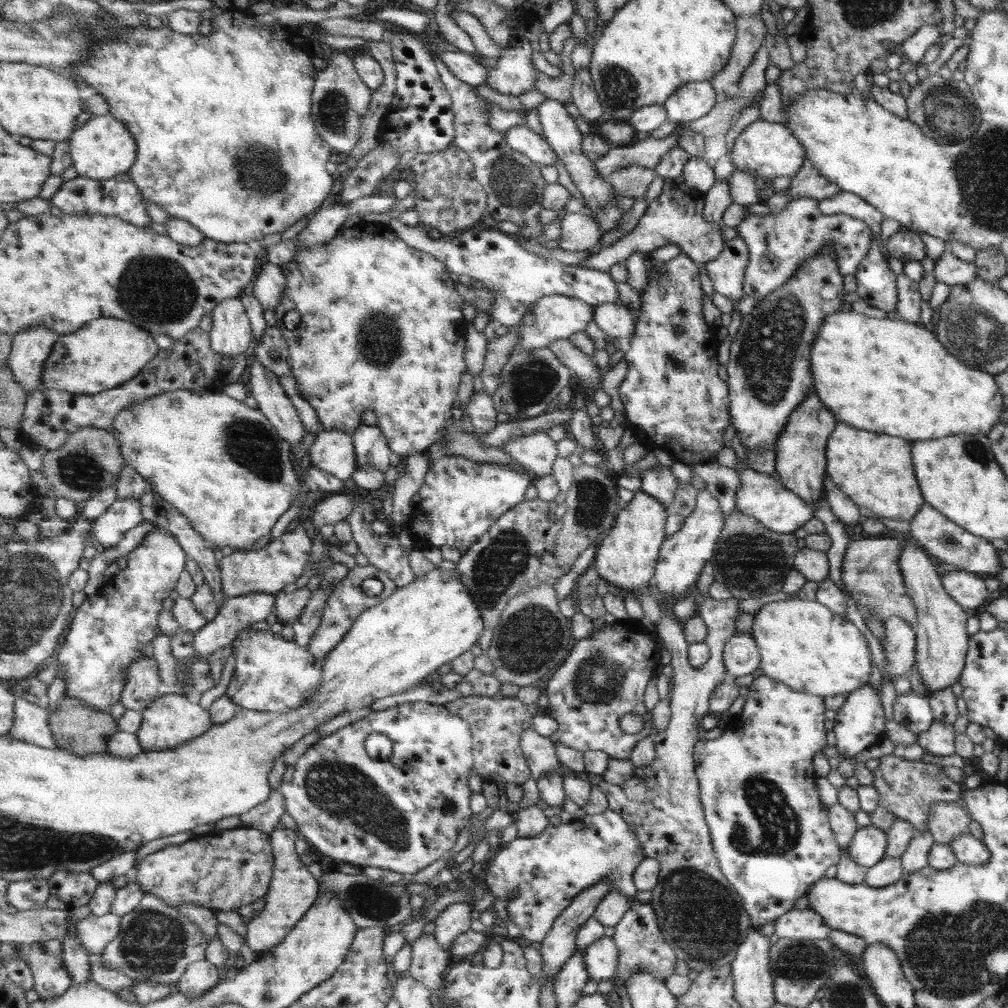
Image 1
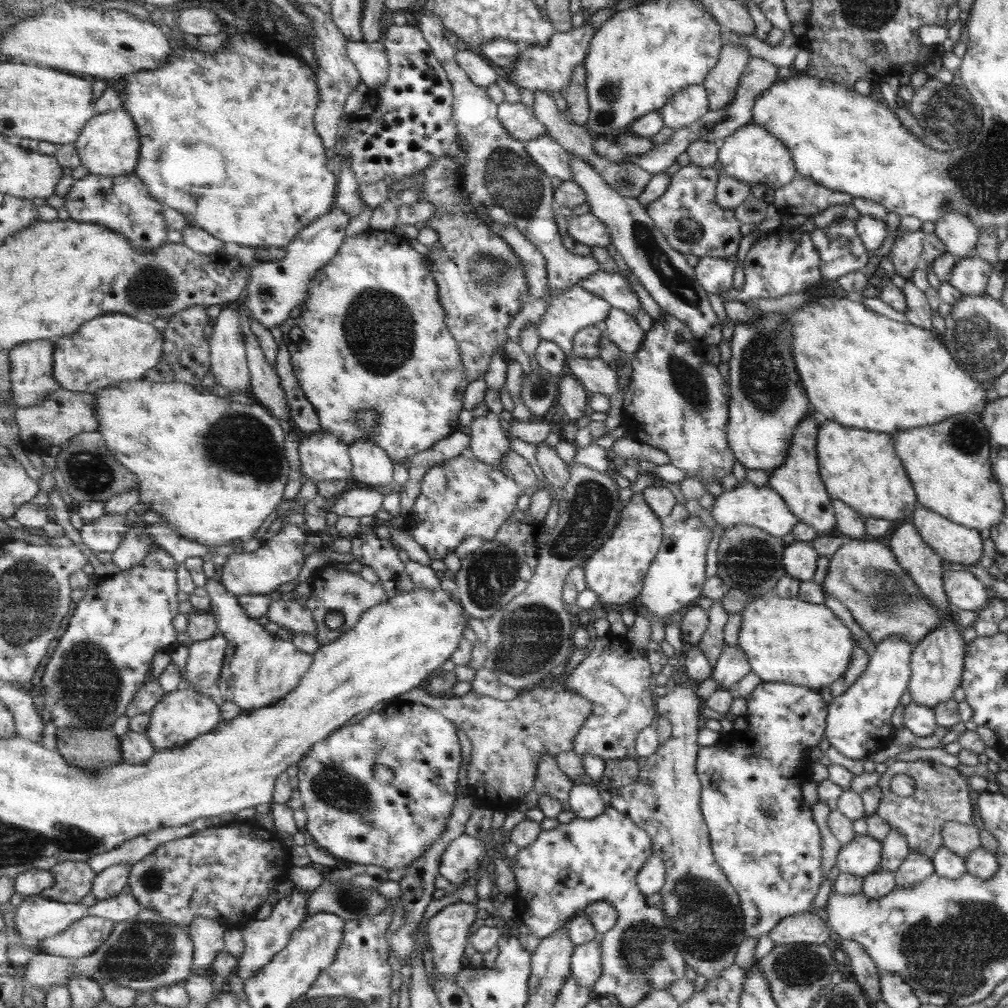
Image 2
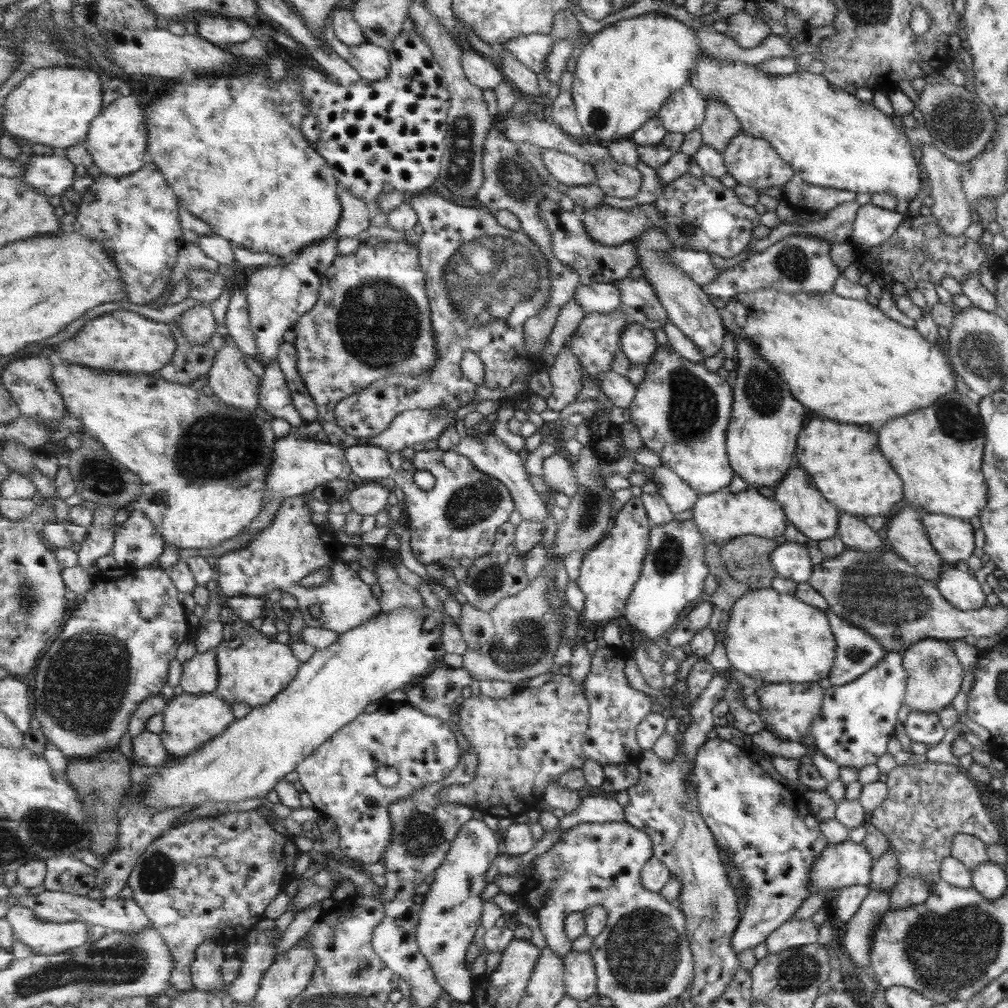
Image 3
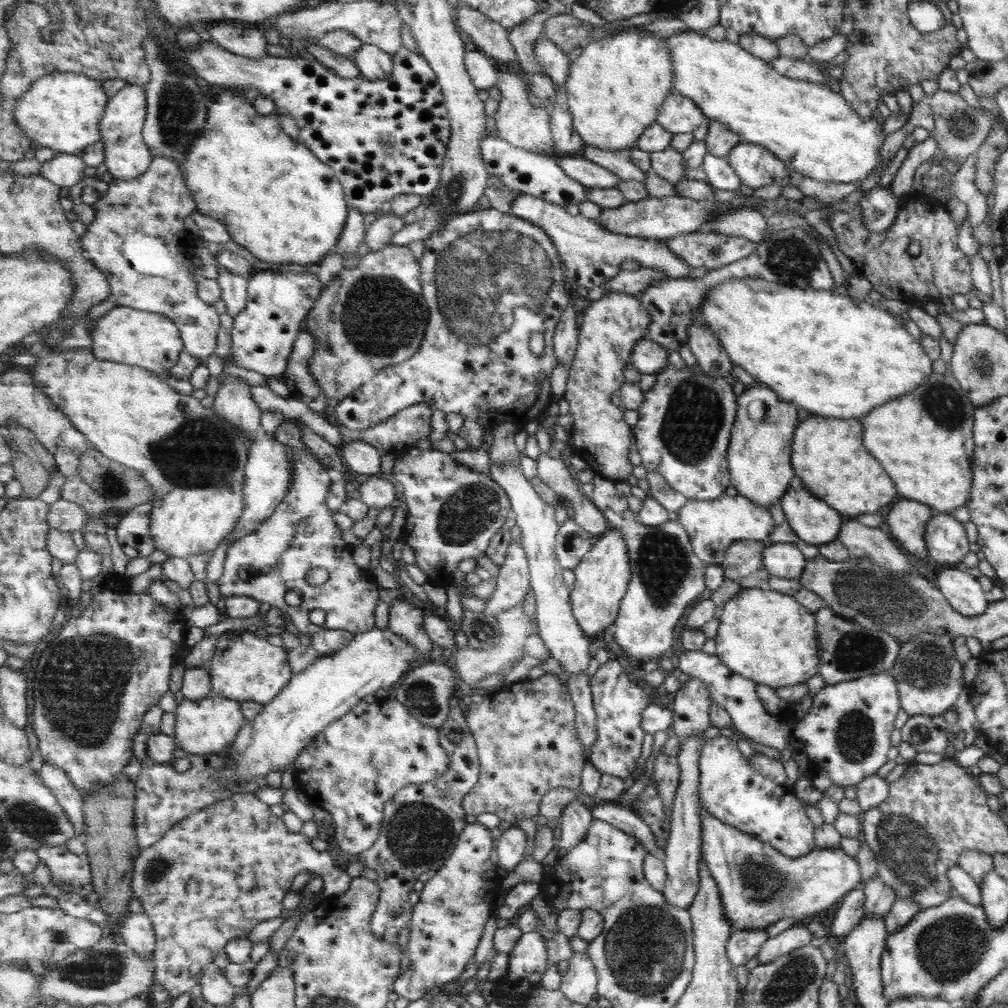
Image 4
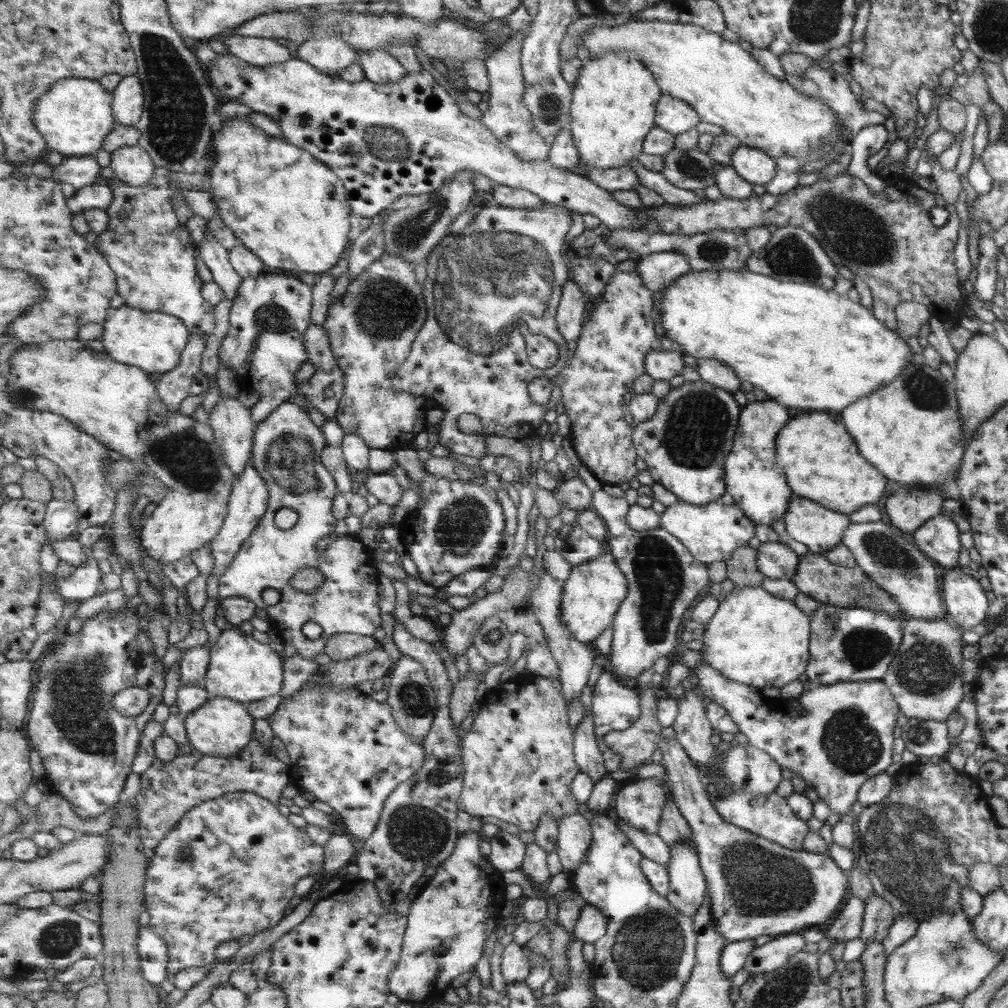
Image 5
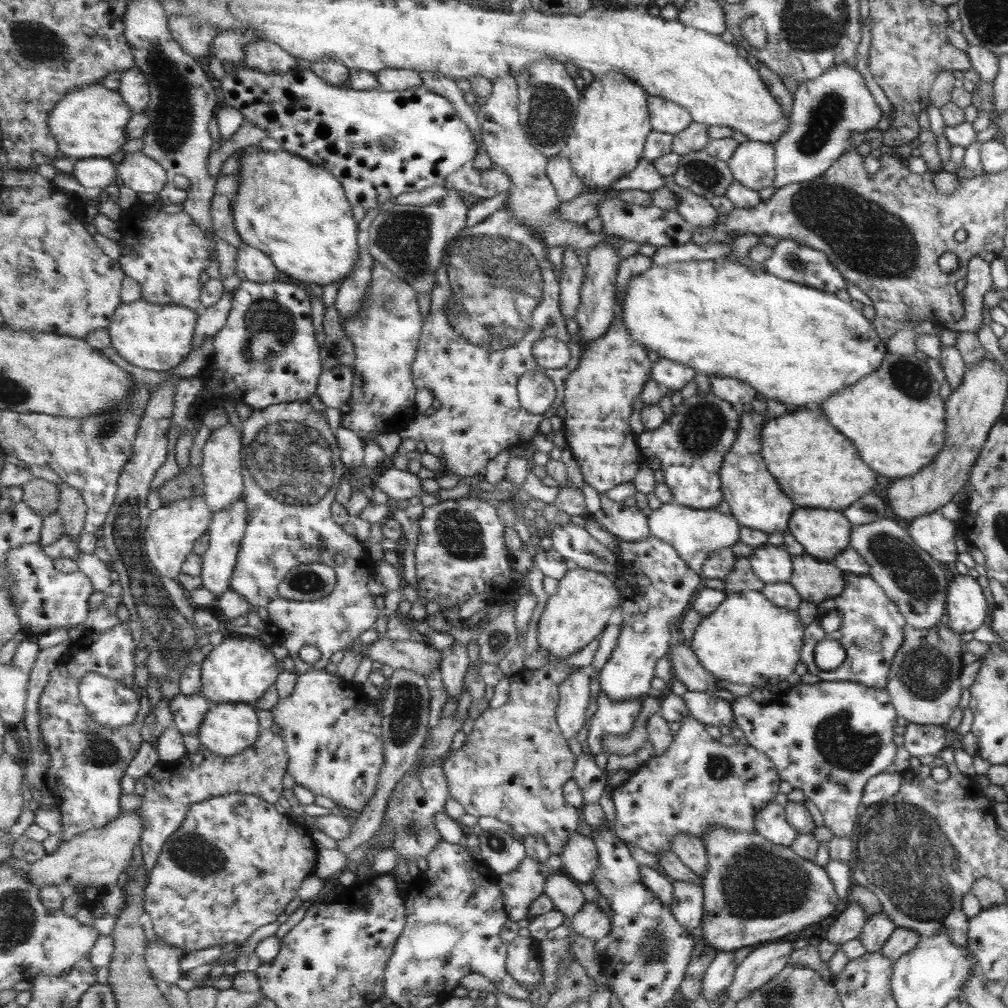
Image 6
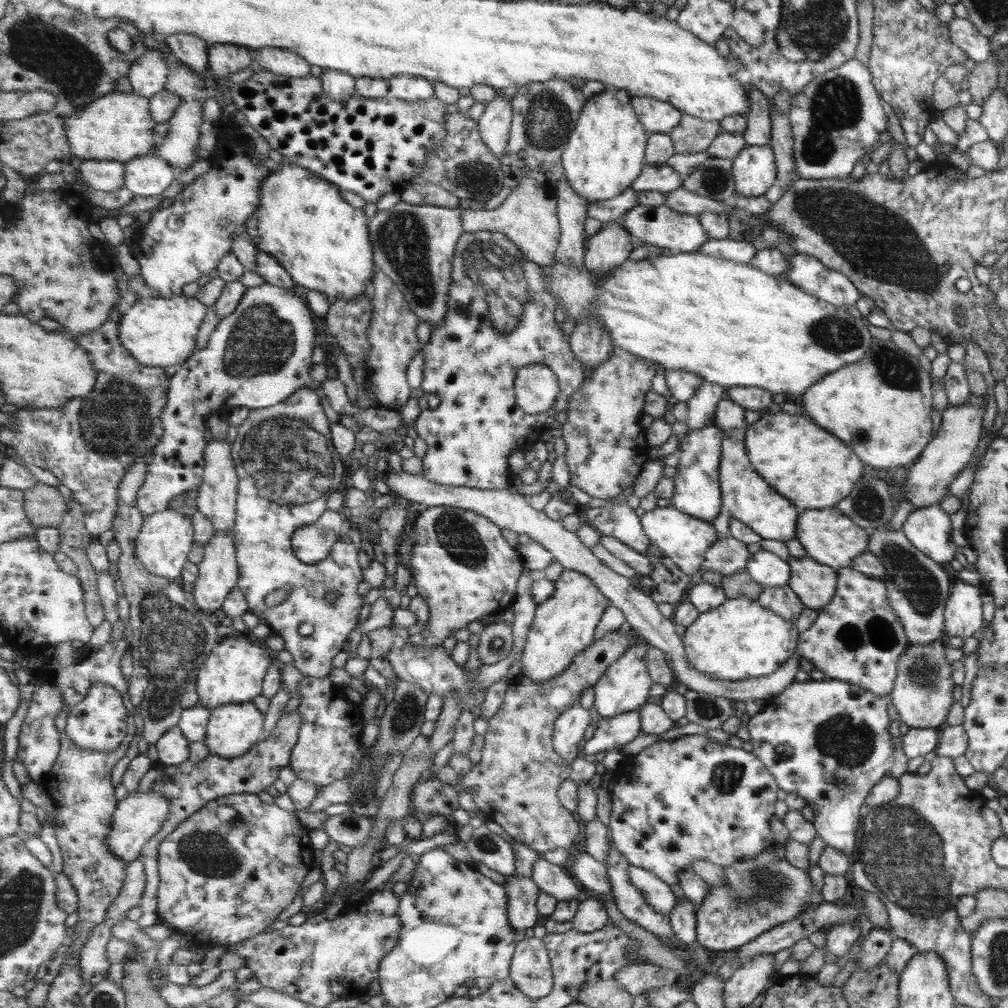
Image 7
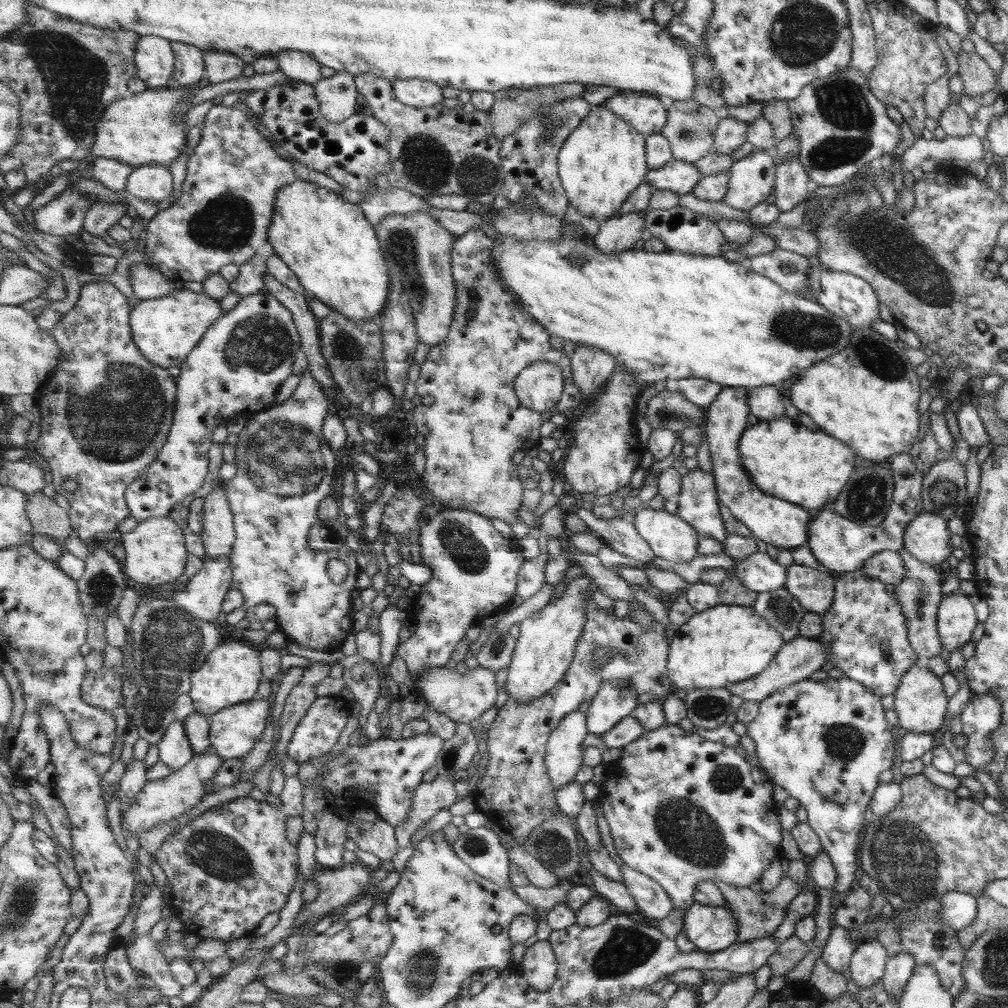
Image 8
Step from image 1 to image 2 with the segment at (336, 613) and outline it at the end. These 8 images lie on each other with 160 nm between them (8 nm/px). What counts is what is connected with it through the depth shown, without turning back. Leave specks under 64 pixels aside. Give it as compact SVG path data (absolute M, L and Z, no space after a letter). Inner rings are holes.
M322 567L318 568L313 574L312 580L312 593L304 601L307 606L312 610L314 619L317 623L318 634L316 639L318 644L325 645L330 644L331 641L337 640L344 632L351 630L357 626L362 614L374 606L389 600L388 594L385 592L384 587L380 582L373 584L373 582L367 582L363 580L358 574L348 574L343 569L339 569L340 576L334 578L334 580L323 580L320 577ZM332 610L338 611L344 617L343 625L339 630L331 630L325 625L325 616L327 612Z

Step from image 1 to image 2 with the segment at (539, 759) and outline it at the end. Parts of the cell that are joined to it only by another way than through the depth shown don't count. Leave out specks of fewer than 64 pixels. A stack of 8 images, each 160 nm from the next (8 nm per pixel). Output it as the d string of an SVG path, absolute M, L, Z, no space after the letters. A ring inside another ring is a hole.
M553 755L542 756L538 762L535 786L539 796L551 796L557 801L569 802L574 786L574 780L571 780L569 775L560 769L557 759Z

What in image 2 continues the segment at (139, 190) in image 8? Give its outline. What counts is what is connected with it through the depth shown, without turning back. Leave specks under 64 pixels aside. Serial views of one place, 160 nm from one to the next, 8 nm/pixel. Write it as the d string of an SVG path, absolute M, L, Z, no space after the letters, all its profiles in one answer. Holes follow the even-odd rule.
M125 106L119 109L96 114L74 144L90 175L117 177L135 174L140 162L140 131L135 119L129 115Z

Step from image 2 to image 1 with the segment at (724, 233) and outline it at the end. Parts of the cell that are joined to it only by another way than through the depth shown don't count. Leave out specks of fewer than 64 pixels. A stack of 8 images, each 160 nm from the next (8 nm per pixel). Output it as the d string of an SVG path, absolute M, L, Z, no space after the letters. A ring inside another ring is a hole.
M684 174L674 180L665 181L661 194L649 203L646 214L641 217L639 224L632 231L629 231L615 244L601 248L596 255L590 255L583 259L579 266L608 271L611 270L613 264L627 260L632 252L639 251L649 254L653 250L657 250L659 246L665 246L669 243L679 246L681 252L689 255L693 262L706 263L719 254L725 241L721 239L723 224L720 222L705 222L702 219L703 205L704 193L685 183Z

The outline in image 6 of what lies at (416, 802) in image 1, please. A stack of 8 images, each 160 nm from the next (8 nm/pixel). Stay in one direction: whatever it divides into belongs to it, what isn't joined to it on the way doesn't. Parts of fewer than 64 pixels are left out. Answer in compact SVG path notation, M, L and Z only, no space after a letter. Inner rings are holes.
M321 669L299 674L293 694L280 700L271 711L288 746L288 774L314 796L331 798L345 813L352 810L359 814L363 812L377 791L384 765L383 715L375 708L374 701L351 680Z

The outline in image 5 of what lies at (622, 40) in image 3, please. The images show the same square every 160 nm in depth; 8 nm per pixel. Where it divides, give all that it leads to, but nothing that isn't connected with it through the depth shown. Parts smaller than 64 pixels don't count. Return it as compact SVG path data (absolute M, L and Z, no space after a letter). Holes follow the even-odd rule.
M609 52L591 60L581 68L579 79L572 85L574 96L570 130L575 146L582 154L583 167L607 170L627 166L631 159L637 159L643 152L645 138L656 126L657 104L663 96L660 84L655 80L653 72L629 52Z

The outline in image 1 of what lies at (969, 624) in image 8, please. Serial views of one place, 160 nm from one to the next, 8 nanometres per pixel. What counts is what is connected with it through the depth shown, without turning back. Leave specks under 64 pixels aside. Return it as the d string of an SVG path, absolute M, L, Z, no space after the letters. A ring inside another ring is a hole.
M963 570L941 572L940 582L943 591L969 613L990 596L982 578Z

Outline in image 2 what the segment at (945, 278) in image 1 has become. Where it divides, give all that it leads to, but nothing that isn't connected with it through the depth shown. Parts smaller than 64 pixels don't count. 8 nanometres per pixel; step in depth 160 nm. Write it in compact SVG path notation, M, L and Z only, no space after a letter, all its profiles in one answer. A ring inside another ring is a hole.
M979 257L959 259L954 261L946 282L962 295L982 295L991 269L992 264Z

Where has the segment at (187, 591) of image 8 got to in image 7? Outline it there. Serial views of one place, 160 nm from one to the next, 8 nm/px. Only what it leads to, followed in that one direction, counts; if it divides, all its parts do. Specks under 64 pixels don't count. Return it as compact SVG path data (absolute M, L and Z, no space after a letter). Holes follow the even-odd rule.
M233 532L214 536L206 545L203 561L198 567L200 568L199 579L194 583L194 592L190 597L201 610L211 615L214 610L222 608L225 599L233 593L240 581L240 565L237 562Z

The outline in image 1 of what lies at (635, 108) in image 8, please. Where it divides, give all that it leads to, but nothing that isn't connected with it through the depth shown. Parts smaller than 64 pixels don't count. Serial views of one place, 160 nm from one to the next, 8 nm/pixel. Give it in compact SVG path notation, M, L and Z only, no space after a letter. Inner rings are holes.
M697 81L680 86L664 106L669 119L685 124L704 117L712 110L716 101L712 83Z

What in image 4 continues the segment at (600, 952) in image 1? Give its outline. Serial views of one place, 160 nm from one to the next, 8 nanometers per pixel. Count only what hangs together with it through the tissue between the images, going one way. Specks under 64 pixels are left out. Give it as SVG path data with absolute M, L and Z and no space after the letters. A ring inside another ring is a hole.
M587 950L575 953L568 960L568 969L561 976L560 990L571 1002L592 1006L598 997L598 974Z

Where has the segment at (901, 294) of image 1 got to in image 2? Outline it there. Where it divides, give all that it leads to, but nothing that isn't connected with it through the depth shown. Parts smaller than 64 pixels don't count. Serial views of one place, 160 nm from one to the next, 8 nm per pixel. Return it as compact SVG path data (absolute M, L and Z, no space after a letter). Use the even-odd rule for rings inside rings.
M905 280L900 291L903 293L907 306L903 313L905 321L934 333L930 321L932 311L926 301L924 292L919 290L910 280Z

